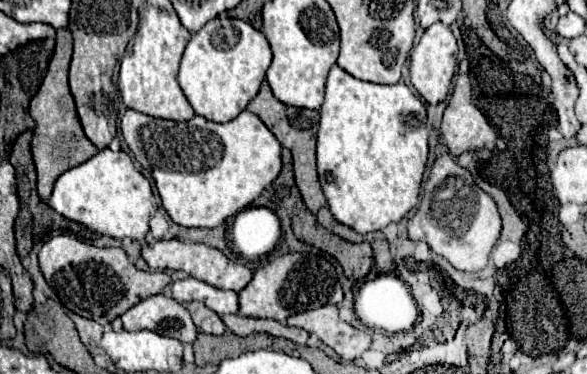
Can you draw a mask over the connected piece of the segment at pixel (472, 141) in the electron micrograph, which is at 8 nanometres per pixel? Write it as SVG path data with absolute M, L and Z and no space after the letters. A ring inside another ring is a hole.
M465 69L459 71L455 87L453 87L453 95L451 95L451 99L447 103L447 109L443 113L441 135L443 135L445 145L449 147L453 157L457 157L457 155L461 155L465 151L475 151L475 149L495 149L497 133L487 123L483 113L473 105L473 101L471 101L471 83L469 83L469 75L467 75Z

